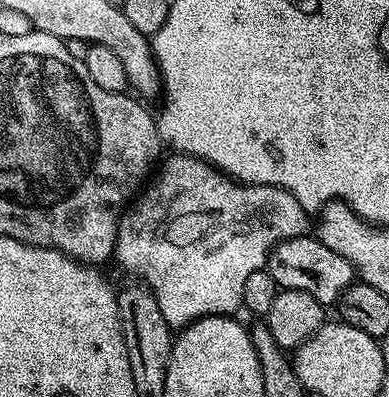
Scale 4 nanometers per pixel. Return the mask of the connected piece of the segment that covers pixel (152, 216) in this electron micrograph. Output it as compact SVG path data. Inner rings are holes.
M172 153L169 156L121 215L114 263L151 289L169 327L183 329L208 315L235 316L236 310L239 312L244 306L242 288L250 273L265 270L268 255L278 244L305 234L306 213L298 205L296 196L286 189L254 185L251 181L237 183L231 175L192 155Z

